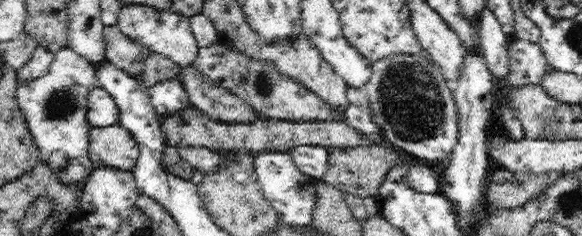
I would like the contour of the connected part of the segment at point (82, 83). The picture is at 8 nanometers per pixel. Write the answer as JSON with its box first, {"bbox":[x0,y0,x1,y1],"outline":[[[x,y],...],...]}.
{"bbox":[16,49,97,191],"outline":[[[59,49],[48,71],[17,86],[16,99],[29,132],[40,152],[41,163],[56,172],[58,182],[84,191],[95,166],[88,156],[89,133],[88,95],[97,86],[95,65],[73,49]]]}

